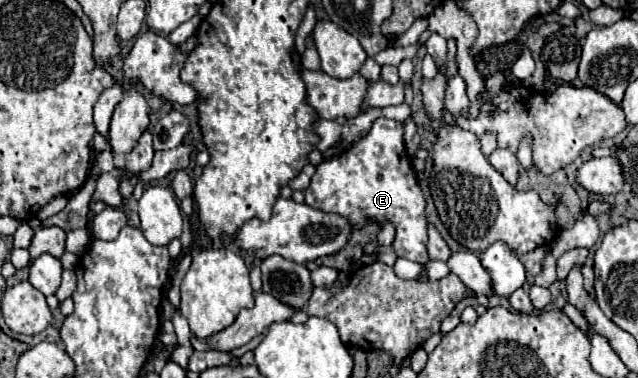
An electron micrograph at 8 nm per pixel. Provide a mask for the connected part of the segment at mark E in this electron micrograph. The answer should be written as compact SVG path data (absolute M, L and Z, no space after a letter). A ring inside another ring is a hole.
M379 118L373 122L369 134L361 138L355 146L345 150L339 156L333 156L323 160L317 166L315 176L311 178L311 186L305 192L305 204L311 208L317 208L321 212L335 212L339 216L345 216L349 220L351 228L359 230L367 222L373 222L377 226L383 226L385 222L391 222L395 226L395 240L393 248L399 258L407 258L413 262L425 264L429 260L427 256L427 220L425 220L425 198L421 194L421 188L417 184L415 170L411 166L411 160L405 152L403 144L403 124L387 118Z

